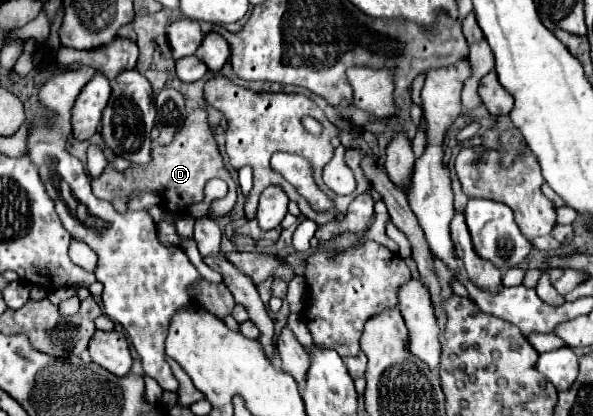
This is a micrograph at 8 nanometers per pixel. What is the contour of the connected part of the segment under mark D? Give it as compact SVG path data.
M193 110L185 120L183 130L175 134L171 144L153 148L153 160L149 164L131 166L127 172L119 172L111 164L107 164L105 170L101 172L101 176L91 180L91 186L93 186L93 194L97 198L113 202L113 206L119 212L127 210L127 198L133 192L157 192L157 194L161 194L161 198L165 202L165 204L161 204L165 210L179 212L177 216L183 216L187 206L191 206L195 202L201 202L205 198L203 190L205 190L205 184L211 178L221 178L229 186L229 192L223 200L213 200L211 202L211 212L227 214L233 208L235 200L237 200L237 184L233 182L231 174L223 166L223 160L221 160L217 144L213 140L213 134L209 130L205 112L203 110Z

